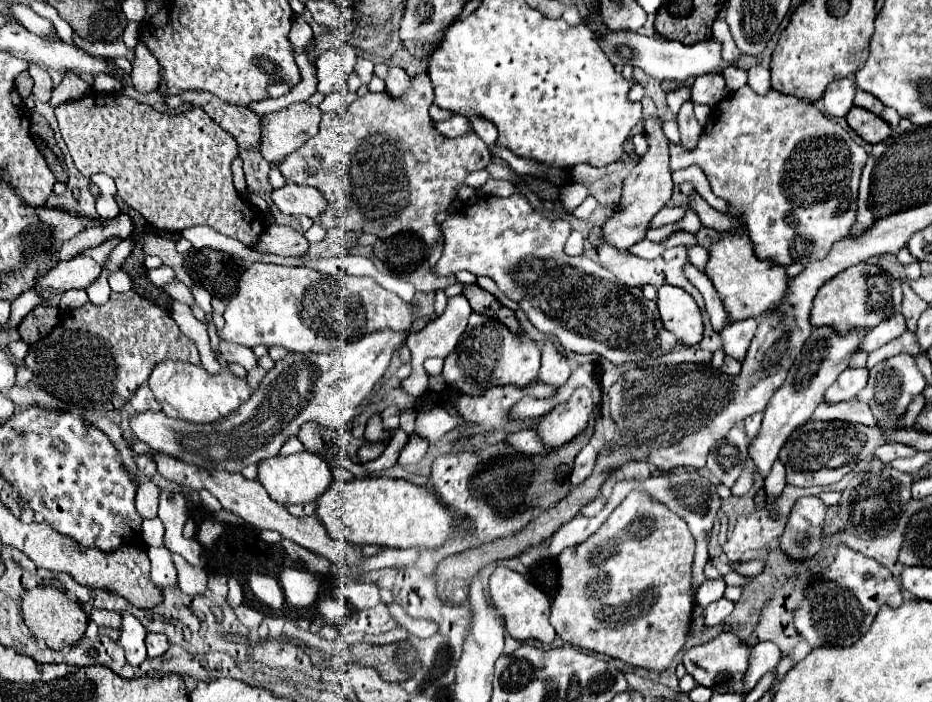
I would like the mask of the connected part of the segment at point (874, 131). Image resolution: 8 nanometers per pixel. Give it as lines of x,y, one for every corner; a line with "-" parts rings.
852,107
850,113
846,115
846,121
870,145
886,141
892,133
892,127
882,117
870,113
862,107

